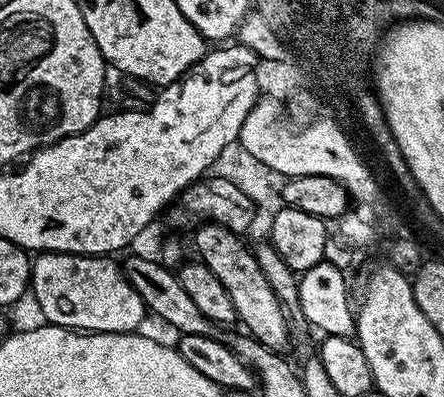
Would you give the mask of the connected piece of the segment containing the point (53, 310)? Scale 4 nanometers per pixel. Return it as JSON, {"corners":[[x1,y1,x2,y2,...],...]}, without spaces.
{"corners":[[39,252,30,266,30,289,39,300,47,322,65,329,87,333,133,333,148,316,146,304,137,291,130,286,123,266,118,265,106,255,87,255,84,253]]}

